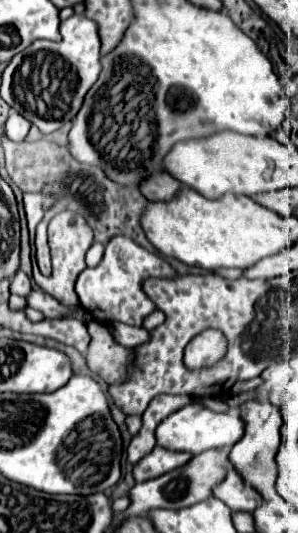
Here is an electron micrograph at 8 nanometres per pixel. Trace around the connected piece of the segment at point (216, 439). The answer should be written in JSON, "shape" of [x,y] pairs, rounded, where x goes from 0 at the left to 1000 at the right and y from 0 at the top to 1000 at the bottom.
{"shape":[[[644,756],[611,764],[604,771],[564,779],[523,805],[523,827],[537,839],[557,842],[597,842],[597,846],[631,846],[644,854],[664,854],[691,842],[745,839],[772,842],[799,824],[819,816],[819,790],[799,779],[799,771],[765,771],[765,775],[718,775],[671,756]]]}

